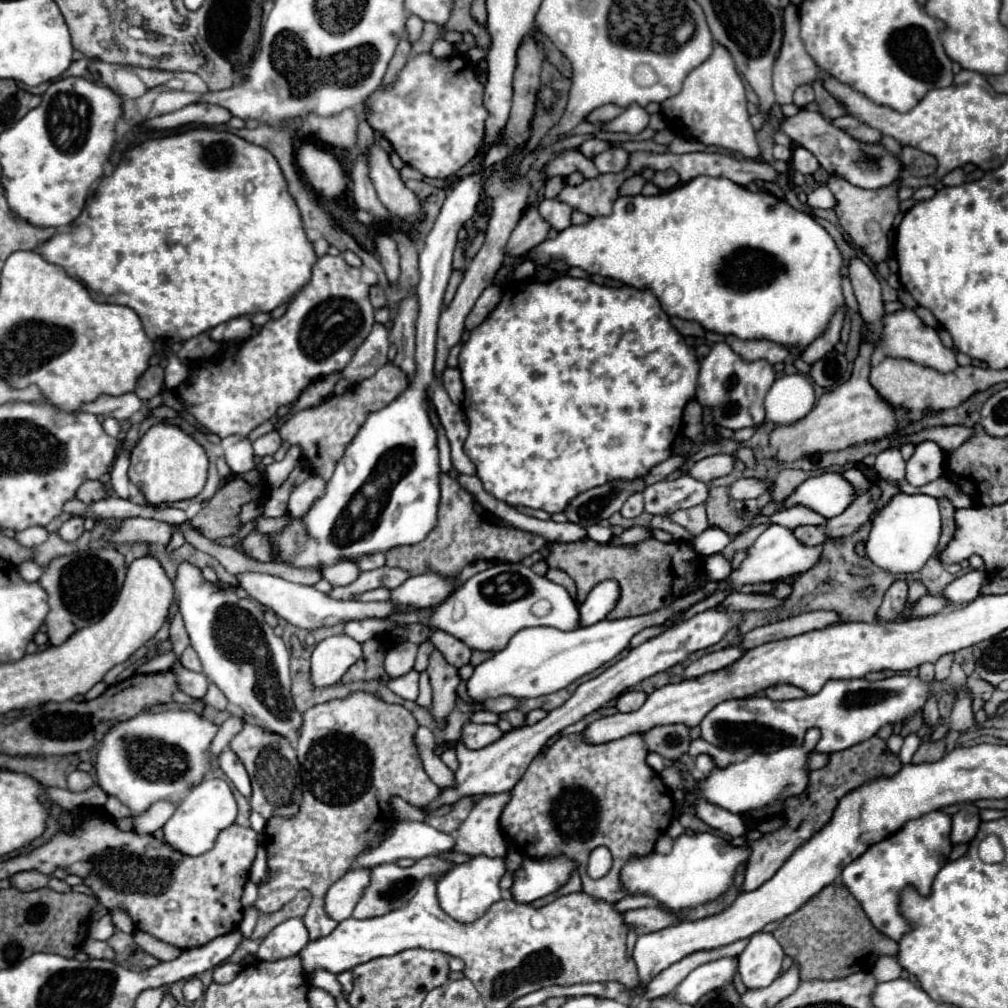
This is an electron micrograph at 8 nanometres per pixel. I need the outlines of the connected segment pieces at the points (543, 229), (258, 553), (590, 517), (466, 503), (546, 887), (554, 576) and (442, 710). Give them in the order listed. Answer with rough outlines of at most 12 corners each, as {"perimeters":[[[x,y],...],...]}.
{"perimeters":[[[527,207],[507,243],[507,255],[527,255],[551,225]],[[251,531],[241,551],[257,561],[273,561],[269,537]],[[643,479],[611,481],[579,493],[567,521],[589,527],[609,519]],[[443,473],[437,527],[387,551],[389,567],[453,579],[479,559],[517,563],[545,547],[493,527]],[[567,857],[523,859],[509,889],[531,903],[563,887],[575,869]],[[549,569],[545,577],[575,597],[575,583],[565,571]],[[433,649],[427,673],[433,713],[445,721],[455,707],[459,671]]]}

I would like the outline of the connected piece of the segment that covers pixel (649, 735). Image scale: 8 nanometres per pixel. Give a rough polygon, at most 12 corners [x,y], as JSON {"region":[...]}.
{"region":[[687,725],[643,733],[649,751],[675,761],[687,753]]}

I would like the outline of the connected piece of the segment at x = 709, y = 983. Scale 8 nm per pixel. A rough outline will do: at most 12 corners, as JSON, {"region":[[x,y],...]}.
{"region":[[735,957],[693,969],[669,997],[693,1005],[703,993],[733,981]]}

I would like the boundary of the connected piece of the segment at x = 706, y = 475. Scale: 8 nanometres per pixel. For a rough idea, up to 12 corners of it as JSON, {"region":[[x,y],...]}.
{"region":[[733,455],[693,463],[687,475],[711,483],[733,471]]}

